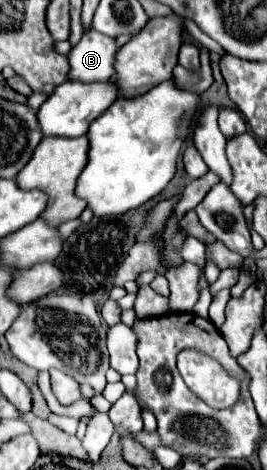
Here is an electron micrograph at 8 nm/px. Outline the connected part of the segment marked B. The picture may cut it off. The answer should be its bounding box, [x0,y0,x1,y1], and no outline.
[68,30,116,82]

